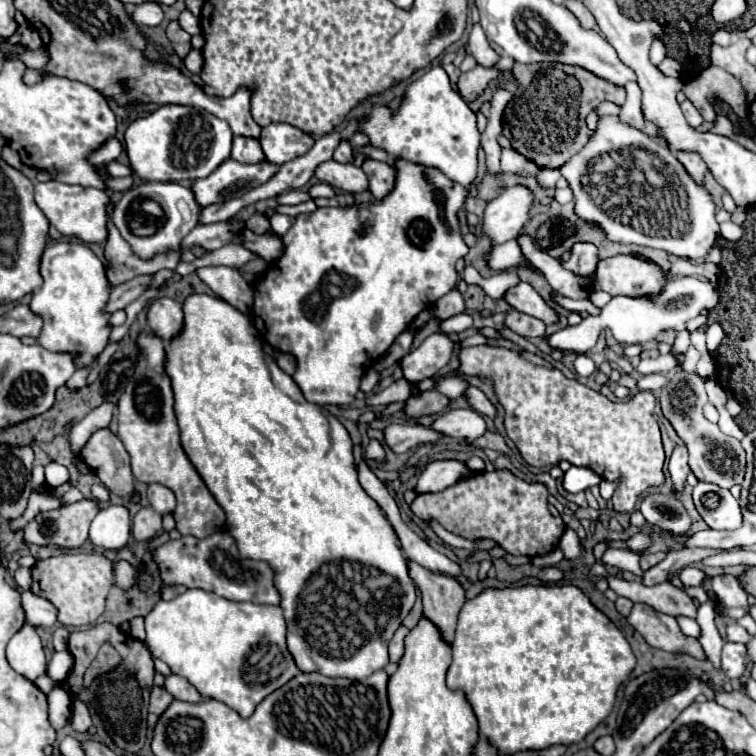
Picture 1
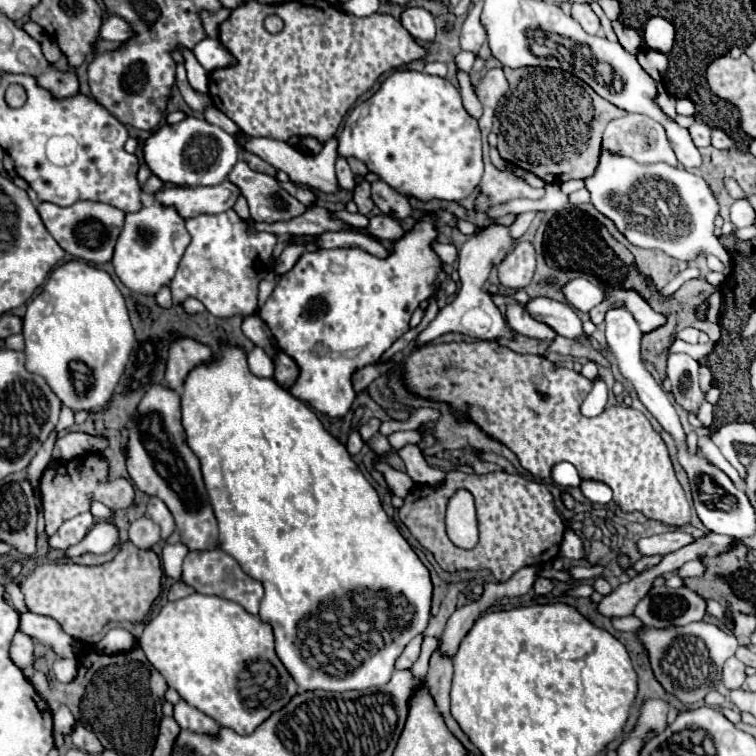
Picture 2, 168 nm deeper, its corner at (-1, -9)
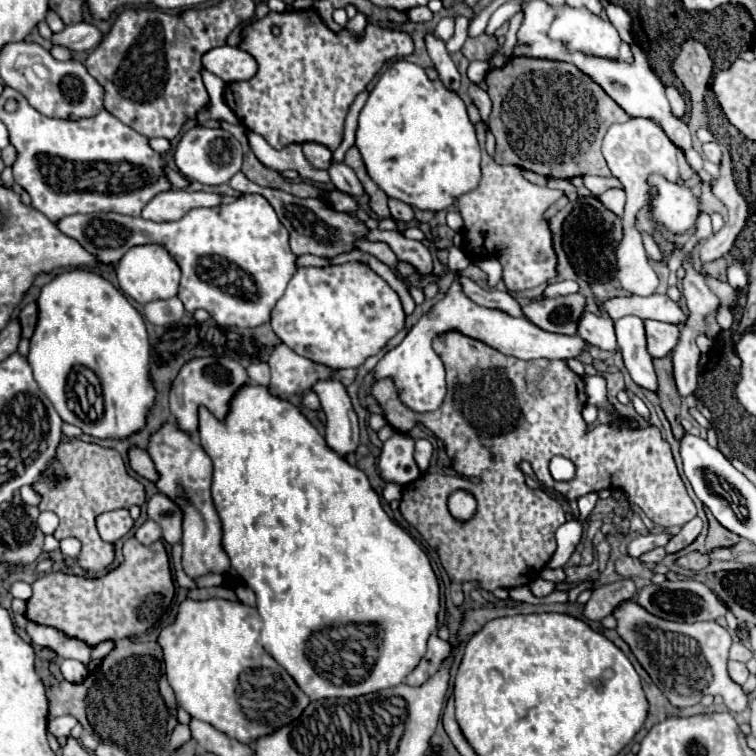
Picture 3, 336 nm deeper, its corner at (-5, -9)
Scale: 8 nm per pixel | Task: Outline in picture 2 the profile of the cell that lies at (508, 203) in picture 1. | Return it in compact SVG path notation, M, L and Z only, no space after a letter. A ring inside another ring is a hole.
M491 225L487 229L477 231L471 239L467 239L467 243L461 247L459 251L459 289L455 293L455 299L451 303L447 303L443 309L439 309L437 317L417 335L415 339L415 347L423 347L427 343L437 341L441 335L447 333L461 333L467 335L471 339L483 339L483 341L499 341L499 339L509 339L513 341L517 337L515 331L511 331L511 327L507 325L507 319L501 315L501 311L497 309L497 305L493 303L491 295L483 293L483 283L487 281L491 269L501 263L501 259L511 251L511 247L515 245L515 241L509 235L509 227L503 225Z

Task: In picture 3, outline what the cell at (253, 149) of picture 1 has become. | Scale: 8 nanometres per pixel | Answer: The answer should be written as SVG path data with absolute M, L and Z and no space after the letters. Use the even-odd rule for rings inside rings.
M241 171L237 175L231 177L229 185L239 191L239 193L259 193L263 195L271 207L275 209L279 221L287 227L289 231L289 243L291 243L291 251L295 255L303 255L303 253L313 253L313 255L321 255L321 257L333 257L341 251L349 251L353 249L353 241L355 239L363 239L363 235L367 233L367 227L359 221L355 221L353 217L349 217L347 213L339 213L333 211L327 203L323 203L321 199L299 199L291 193L283 193L279 189L271 189L271 187L261 187L253 181L249 181Z

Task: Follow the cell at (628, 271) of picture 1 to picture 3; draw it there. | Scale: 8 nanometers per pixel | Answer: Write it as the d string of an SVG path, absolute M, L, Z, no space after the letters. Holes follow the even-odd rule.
M645 319L645 331L647 331L647 351L651 353L651 357L663 357L677 345L679 329L673 323Z

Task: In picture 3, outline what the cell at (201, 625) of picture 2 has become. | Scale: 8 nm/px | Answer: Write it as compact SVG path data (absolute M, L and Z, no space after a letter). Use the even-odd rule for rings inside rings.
M185 599L179 605L175 621L163 627L157 637L165 659L167 679L175 691L179 705L185 707L191 717L211 723L215 729L241 743L253 743L257 737L269 735L277 727L291 723L309 705L309 697L297 687L293 677L259 643L259 629L261 619L255 607L227 599Z

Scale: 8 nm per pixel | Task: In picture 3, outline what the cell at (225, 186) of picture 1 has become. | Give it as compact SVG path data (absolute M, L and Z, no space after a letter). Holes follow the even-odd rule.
M169 189L155 195L143 209L141 217L151 221L179 221L195 207L217 207L221 205L219 193L209 191L183 191Z

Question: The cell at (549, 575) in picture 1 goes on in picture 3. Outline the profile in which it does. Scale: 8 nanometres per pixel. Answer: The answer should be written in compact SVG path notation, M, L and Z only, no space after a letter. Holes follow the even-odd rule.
M537 577L533 583L529 583L529 589L533 591L535 597L545 597L545 595L553 593L555 587L557 587L557 585L555 585L553 581L545 581L545 579L541 579L541 577Z

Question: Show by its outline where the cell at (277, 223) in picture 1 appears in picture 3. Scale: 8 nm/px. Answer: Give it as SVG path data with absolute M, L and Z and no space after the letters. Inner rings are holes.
M243 195L219 207L193 209L175 223L155 223L119 213L75 213L63 217L57 227L61 233L79 241L99 263L109 265L117 263L137 243L165 243L181 267L181 291L177 297L181 297L185 309L189 313L205 309L225 327L239 327L239 317L245 327L267 323L273 305L297 271L297 257L289 251L289 235L273 207L261 195Z

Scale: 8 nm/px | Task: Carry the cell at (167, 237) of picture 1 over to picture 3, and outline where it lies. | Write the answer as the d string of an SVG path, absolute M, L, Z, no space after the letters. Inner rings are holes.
M161 243L135 245L117 263L117 279L119 279L121 291L127 297L131 297L131 299L135 299L137 303L143 303L143 305L149 303L149 301L155 301L155 299L175 297L177 287L179 287L179 277L181 277L179 265L175 263L171 253Z

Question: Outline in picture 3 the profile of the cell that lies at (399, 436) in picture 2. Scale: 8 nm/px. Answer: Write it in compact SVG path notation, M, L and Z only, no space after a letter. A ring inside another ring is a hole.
M395 431L395 435L385 441L379 457L381 477L385 481L409 485L419 477L419 469L413 459L413 443L415 439L411 435L399 431Z

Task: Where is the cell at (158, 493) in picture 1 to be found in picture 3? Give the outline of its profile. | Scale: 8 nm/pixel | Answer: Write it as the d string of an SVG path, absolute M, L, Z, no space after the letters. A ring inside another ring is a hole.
M163 493L153 495L147 501L147 515L163 529L163 539L173 545L181 541L181 509Z

